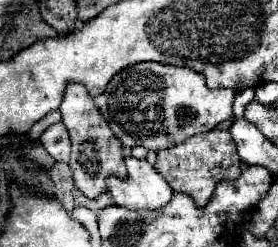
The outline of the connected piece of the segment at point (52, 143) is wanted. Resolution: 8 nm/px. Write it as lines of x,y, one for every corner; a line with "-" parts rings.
62,123
50,125
42,133
40,143
50,153
50,157
54,157
54,161
64,161
64,163
68,161
68,157
70,157
70,137
68,137
68,131
64,129

